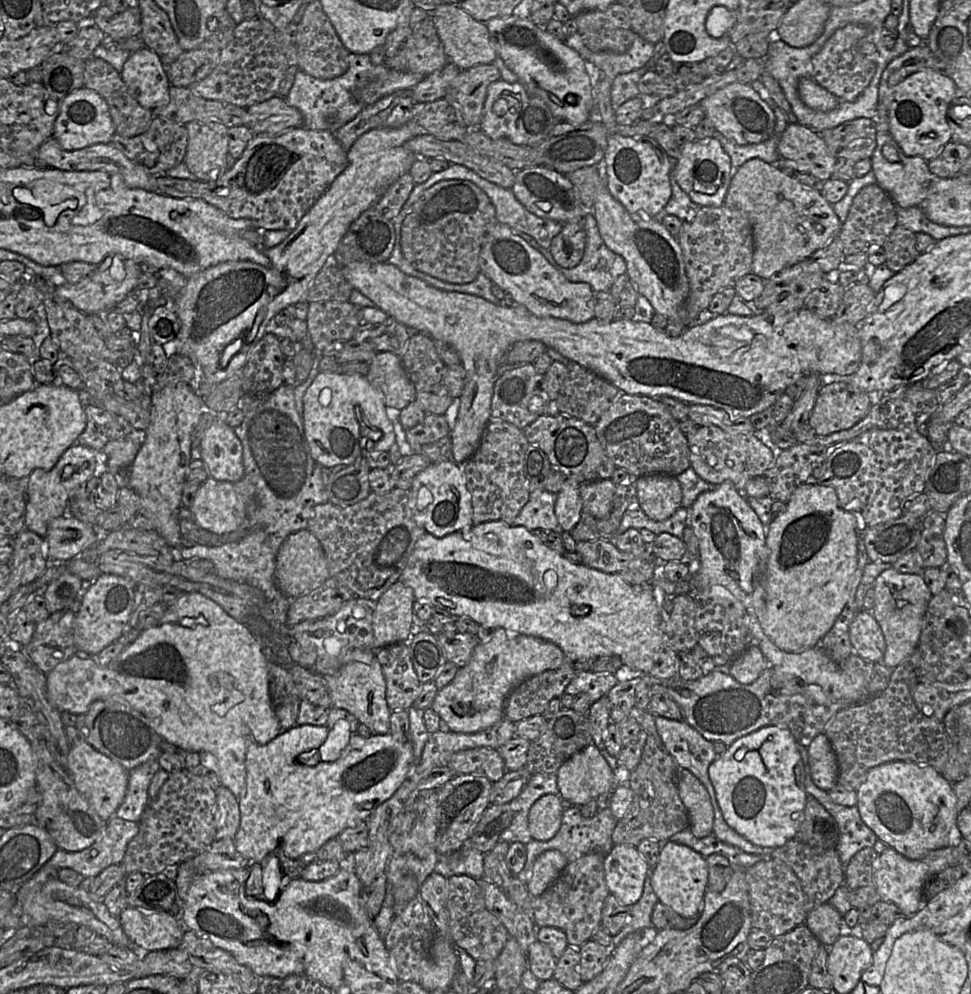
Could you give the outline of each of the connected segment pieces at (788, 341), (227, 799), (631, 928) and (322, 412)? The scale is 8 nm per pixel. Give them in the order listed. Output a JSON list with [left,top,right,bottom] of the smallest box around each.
[[342,262,862,465],[216,785,241,839],[612,870,658,945],[303,372,396,467]]

